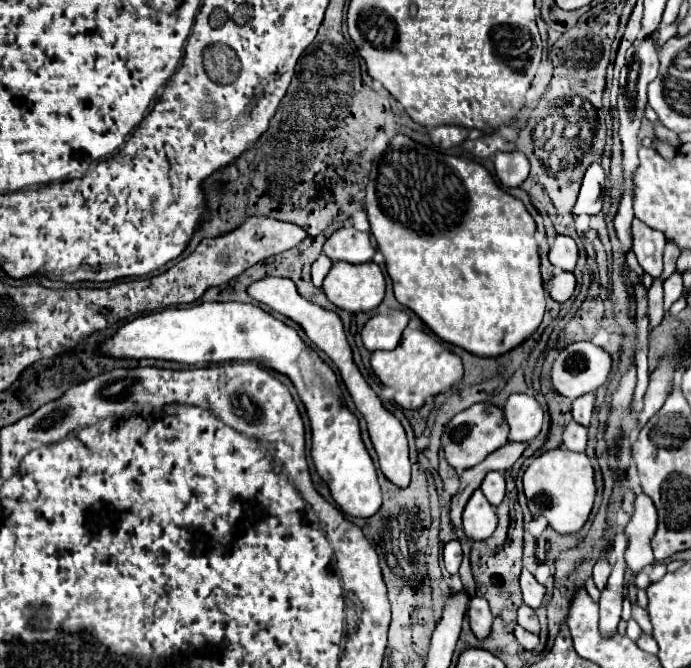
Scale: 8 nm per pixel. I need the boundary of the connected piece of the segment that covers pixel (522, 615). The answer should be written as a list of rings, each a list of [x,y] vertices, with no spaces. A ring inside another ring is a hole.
[[[522,605],[520,609],[518,609],[518,623],[524,627],[524,629],[528,629],[530,633],[540,633],[540,625],[538,625],[538,617],[536,617],[536,613],[532,611],[532,607],[528,607],[528,605]]]

